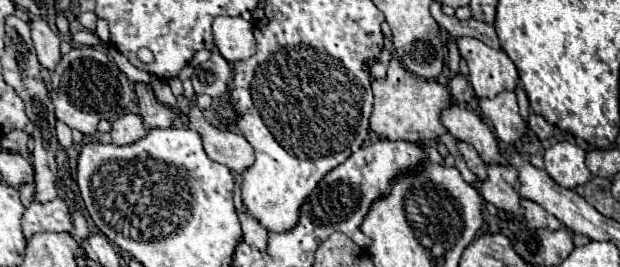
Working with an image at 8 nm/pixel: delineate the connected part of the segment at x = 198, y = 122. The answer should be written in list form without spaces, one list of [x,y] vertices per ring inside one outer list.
[[[192,106],[188,118],[190,128],[194,128],[202,136],[204,150],[212,160],[228,166],[232,172],[238,174],[242,174],[254,162],[254,150],[244,140],[244,136],[212,126],[204,120],[202,112],[196,106]]]

